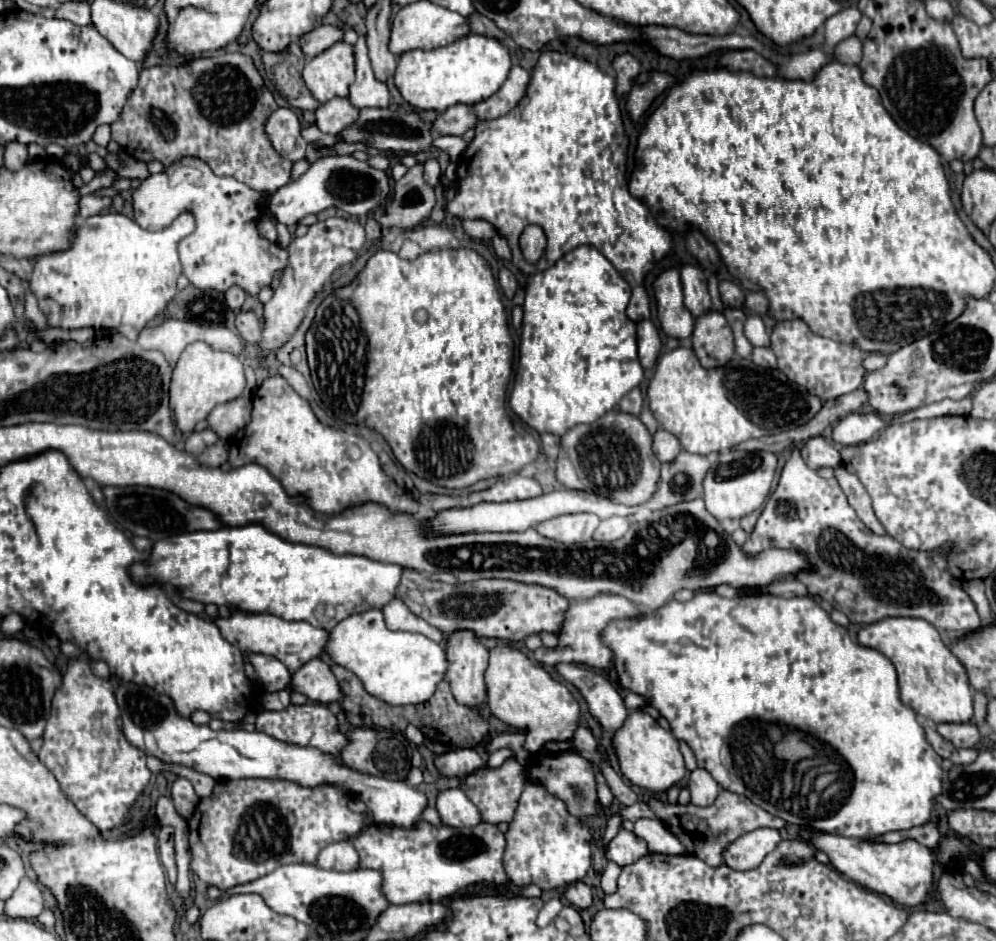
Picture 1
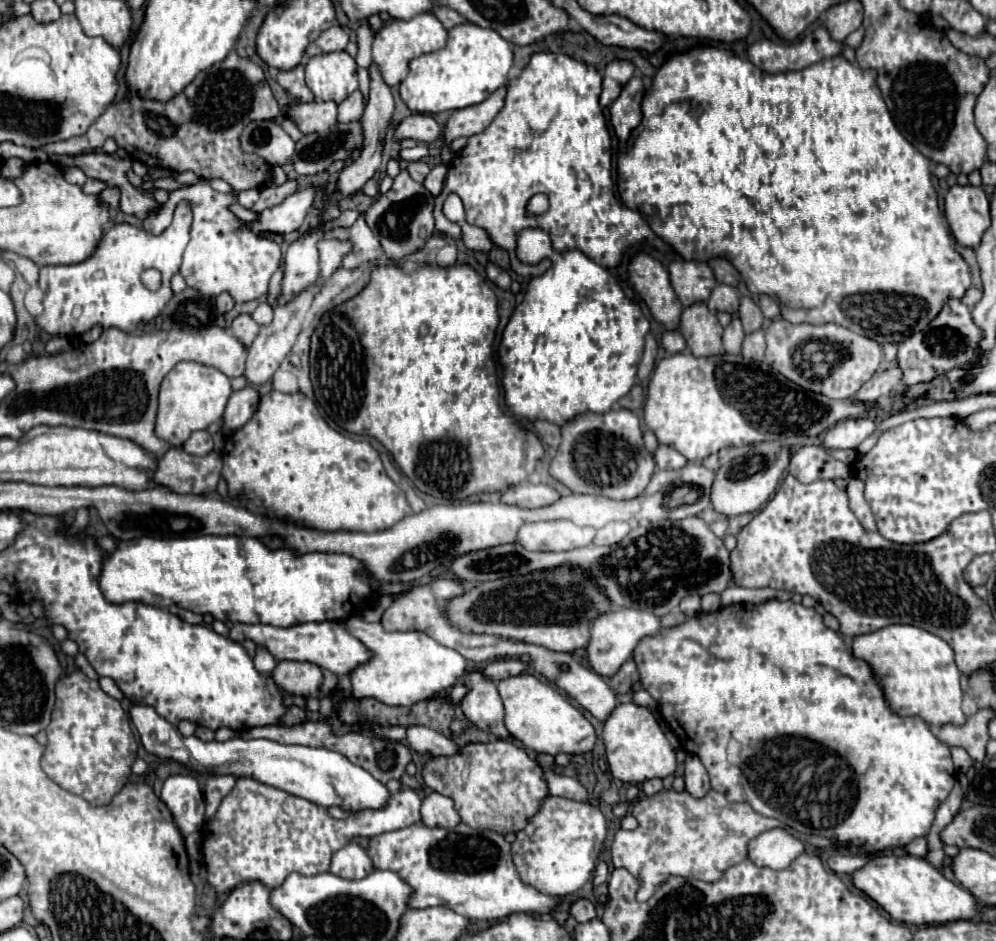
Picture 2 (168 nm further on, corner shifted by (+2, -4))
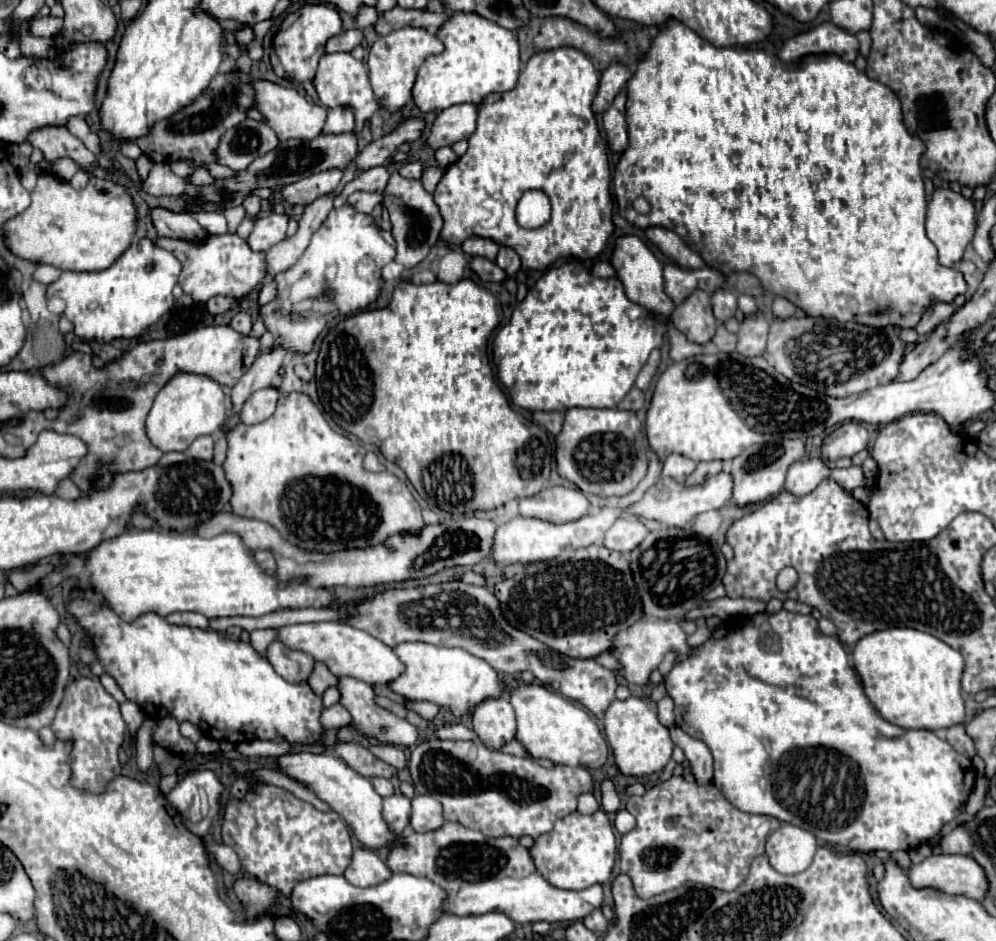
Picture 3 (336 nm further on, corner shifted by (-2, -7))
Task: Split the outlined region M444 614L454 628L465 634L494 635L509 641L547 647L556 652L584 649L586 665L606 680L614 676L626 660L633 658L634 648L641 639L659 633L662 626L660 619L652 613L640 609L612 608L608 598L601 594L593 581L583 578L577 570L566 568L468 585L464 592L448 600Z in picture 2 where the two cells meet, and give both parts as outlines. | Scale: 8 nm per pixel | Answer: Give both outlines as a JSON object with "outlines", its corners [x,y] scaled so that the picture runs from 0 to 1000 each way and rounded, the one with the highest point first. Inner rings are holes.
{"outlines":[[[[566,604],[470,622],[466,629],[450,638],[446,652],[456,667],[467,674],[496,675],[511,681],[549,688],[553,692],[577,693],[587,690],[590,684],[594,659],[613,647],[610,635],[603,631],[595,617],[585,614],[579,606]]],[[[614,646],[608,651],[599,654],[594,659],[590,684],[587,688],[588,707],[598,716],[611,722],[621,713],[629,701],[636,699],[637,689],[649,676],[658,675],[664,668],[663,658],[655,651],[634,646]]]]}

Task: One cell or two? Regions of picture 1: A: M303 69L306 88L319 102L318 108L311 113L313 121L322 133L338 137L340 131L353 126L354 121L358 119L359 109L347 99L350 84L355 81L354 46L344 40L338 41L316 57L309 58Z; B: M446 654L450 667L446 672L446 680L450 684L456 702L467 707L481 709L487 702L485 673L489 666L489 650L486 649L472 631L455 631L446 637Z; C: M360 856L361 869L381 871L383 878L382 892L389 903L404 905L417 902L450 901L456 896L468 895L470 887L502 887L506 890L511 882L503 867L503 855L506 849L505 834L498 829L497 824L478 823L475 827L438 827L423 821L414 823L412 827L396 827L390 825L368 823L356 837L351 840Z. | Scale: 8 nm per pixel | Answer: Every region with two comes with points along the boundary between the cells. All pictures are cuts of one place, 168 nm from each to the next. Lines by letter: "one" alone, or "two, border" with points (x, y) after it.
A: two, border (346, 98), (334, 96), (326, 102), (319, 104)
B: one
C: one

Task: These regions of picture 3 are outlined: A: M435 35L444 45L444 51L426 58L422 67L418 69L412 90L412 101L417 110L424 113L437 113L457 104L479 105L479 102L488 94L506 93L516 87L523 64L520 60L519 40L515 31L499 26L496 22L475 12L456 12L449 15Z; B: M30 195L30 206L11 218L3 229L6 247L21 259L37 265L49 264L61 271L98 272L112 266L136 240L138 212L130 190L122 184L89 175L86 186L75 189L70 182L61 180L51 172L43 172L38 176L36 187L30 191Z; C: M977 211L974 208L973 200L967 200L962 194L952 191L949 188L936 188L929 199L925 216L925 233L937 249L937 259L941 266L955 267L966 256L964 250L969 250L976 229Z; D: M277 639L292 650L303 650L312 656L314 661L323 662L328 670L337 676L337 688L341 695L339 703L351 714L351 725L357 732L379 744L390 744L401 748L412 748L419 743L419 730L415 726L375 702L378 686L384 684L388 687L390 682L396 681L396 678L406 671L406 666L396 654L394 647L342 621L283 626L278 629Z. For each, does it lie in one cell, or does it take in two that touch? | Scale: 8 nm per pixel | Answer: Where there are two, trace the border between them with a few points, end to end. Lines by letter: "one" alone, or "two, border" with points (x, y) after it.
A: one
B: one
C: one
D: two, border (337, 676), (350, 675), (376, 688)

